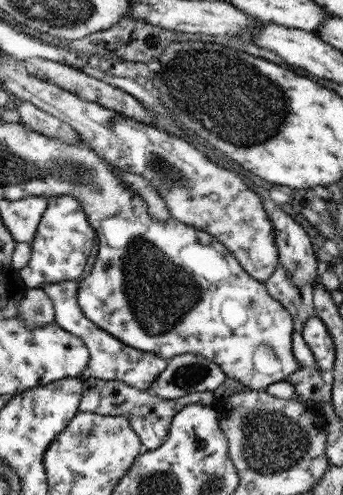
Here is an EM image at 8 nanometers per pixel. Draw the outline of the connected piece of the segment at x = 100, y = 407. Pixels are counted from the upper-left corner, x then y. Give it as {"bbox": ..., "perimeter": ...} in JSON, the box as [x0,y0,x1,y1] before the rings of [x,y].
{"bbox":[80,378,216,452],"perimeter":[[[83,378],[83,398],[80,400],[80,410],[97,413],[103,416],[124,416],[131,421],[132,429],[143,442],[143,452],[151,452],[160,448],[170,432],[170,422],[180,410],[193,403],[211,406],[216,399],[213,391],[191,393],[182,397],[167,400],[144,389],[133,388],[125,382],[101,380],[99,378]]]}

